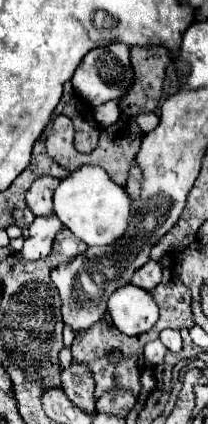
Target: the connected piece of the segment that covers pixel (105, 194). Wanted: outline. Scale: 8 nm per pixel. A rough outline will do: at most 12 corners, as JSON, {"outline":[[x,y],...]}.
{"outline":[[99,165],[61,179],[59,221],[87,245],[121,239],[127,191]]}

